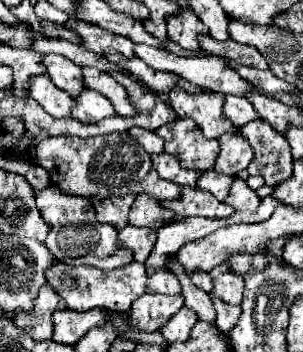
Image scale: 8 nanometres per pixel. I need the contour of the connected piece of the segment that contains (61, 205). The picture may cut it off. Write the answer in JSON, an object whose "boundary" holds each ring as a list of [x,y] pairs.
{"boundary":[[[55,184],[47,186],[45,190],[35,190],[35,200],[37,200],[37,208],[41,210],[41,216],[53,228],[49,230],[45,244],[57,260],[73,266],[89,264],[99,270],[113,270],[133,262],[131,254],[123,252],[123,248],[117,246],[119,240],[117,240],[115,228],[111,228],[109,224],[99,224],[95,220],[95,208],[89,200],[63,194],[59,188],[55,188]]]}

